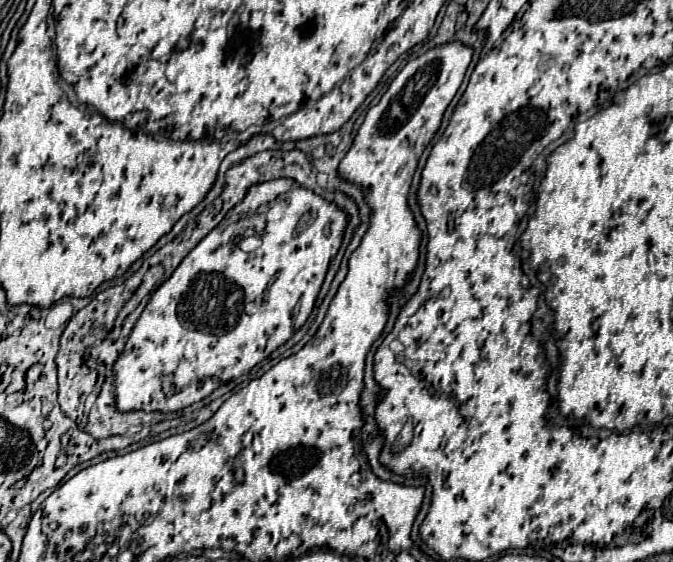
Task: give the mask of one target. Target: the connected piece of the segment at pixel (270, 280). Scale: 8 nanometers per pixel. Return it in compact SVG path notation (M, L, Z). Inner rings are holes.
M274 178L274 180L268 180L268 182L258 182L254 186L248 188L244 200L234 206L234 210L226 216L224 222L220 222L210 234L206 234L204 240L200 240L188 254L186 258L178 264L178 268L172 272L172 276L162 282L154 294L150 296L144 312L140 314L138 322L134 324L132 332L130 332L130 338L124 346L124 352L118 356L118 360L114 362L114 396L116 396L116 408L120 412L134 412L134 410L142 410L142 412L176 412L176 410L182 410L202 398L206 398L208 394L212 394L218 386L222 386L222 382L228 382L228 380L234 380L238 376L242 376L244 372L250 372L258 362L262 362L266 356L270 356L278 346L282 346L286 340L290 340L294 336L294 332L298 332L302 328L302 324L308 320L312 308L314 308L314 302L318 298L318 292L322 288L322 282L324 282L324 276L330 268L330 262L332 258L336 256L336 252L340 250L340 244L342 244L342 236L344 236L344 230L346 230L346 224L348 224L348 214L332 200L326 200L322 196L318 196L316 192L312 192L310 188L304 188L300 186L296 180L292 178ZM242 234L256 234L262 238L262 246L256 248L256 252L248 254L248 252L242 252L238 246L236 246L236 238L242 236ZM250 300L260 300L258 304L258 310L254 316L248 316L244 312L244 304L250 302Z

